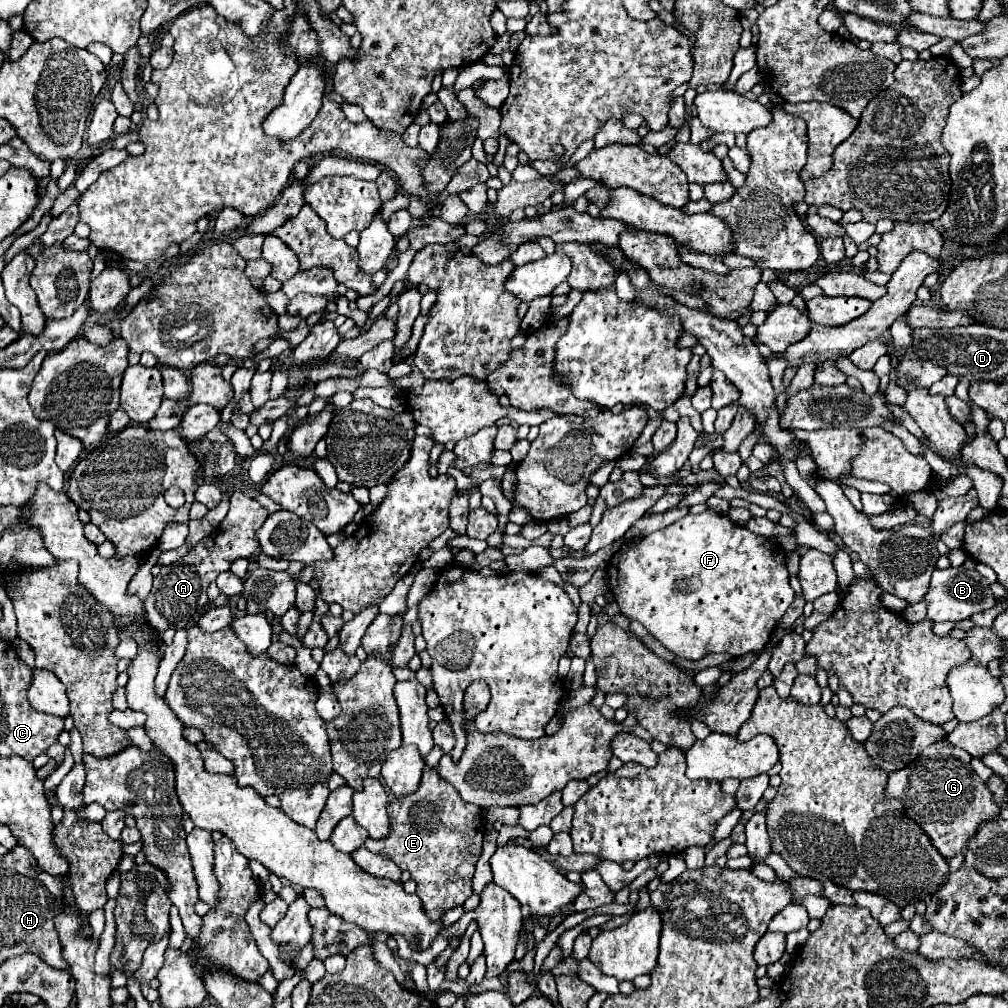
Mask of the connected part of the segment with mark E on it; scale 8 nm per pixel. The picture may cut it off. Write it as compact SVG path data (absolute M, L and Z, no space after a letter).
M424 767L420 787L414 795L392 799L388 803L390 833L382 841L368 841L364 847L372 853L386 855L416 881L416 895L426 907L430 919L440 919L448 909L464 905L472 895L472 875L482 853L484 825L482 809L458 799L454 787L438 779L436 769Z

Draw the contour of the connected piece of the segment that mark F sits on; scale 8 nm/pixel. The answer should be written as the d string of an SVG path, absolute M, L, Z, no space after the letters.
M704 511L704 513L698 513L698 515L686 515L684 519L656 531L656 533L650 533L648 537L642 537L638 541L628 541L624 543L610 559L608 563L608 585L614 593L614 599L616 603L620 605L620 611L630 617L630 619L636 619L638 623L642 623L648 633L658 639L670 653L674 653L676 657L680 659L690 659L690 661L698 661L698 659L704 659L706 655L710 653L734 653L734 657L742 657L750 651L760 651L764 649L764 645L770 641L770 635L772 631L776 629L778 621L782 619L782 615L786 613L786 609L792 605L794 601L794 591L788 583L788 569L786 569L786 555L784 555L784 549L768 539L768 537L762 537L762 535L756 535L752 531L748 531L746 527L742 525L736 525L732 523L726 515L718 515L714 511Z

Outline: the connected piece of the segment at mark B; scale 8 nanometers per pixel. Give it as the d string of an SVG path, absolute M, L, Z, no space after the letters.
M948 567L944 571L936 569L930 581L930 591L924 597L928 601L928 619L932 621L962 621L972 617L974 613L992 609L996 605L996 597L990 591L990 583L976 571L960 567Z

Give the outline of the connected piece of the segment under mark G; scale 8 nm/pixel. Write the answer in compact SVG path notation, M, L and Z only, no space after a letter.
M942 739L942 743L934 743L922 751L910 767L890 775L886 785L886 795L902 801L910 819L914 819L922 831L930 835L934 849L946 861L950 861L956 853L962 853L968 847L968 839L976 835L980 825L996 819L1000 813L990 789L972 771L970 759L970 753Z

